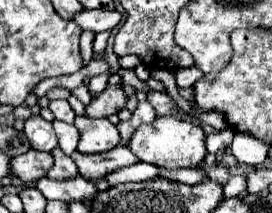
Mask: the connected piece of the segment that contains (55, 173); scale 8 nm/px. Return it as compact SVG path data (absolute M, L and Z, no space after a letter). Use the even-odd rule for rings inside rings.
M54 147L52 149L52 155L54 155L54 165L52 169L48 171L48 177L50 179L68 179L72 175L78 175L78 169L76 169L76 163L70 159L70 155L66 155L60 147Z

